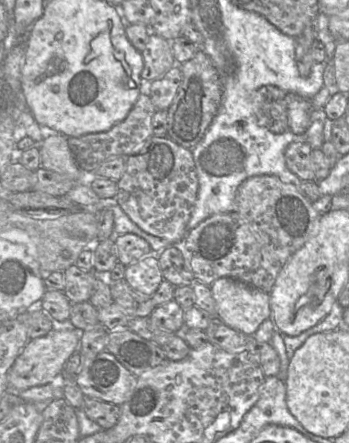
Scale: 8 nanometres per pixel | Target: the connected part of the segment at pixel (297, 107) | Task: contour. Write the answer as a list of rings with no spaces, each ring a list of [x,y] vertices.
[[[325,86],[312,99],[287,93],[289,131],[296,135],[304,135],[311,124],[313,110],[324,109],[331,96]]]

